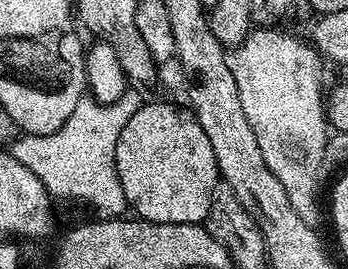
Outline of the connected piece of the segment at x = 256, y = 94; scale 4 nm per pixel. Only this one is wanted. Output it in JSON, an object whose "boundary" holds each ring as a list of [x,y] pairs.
{"boundary":[[[250,28],[244,41],[228,54],[229,70],[231,75],[235,77],[235,87],[239,89],[239,99],[243,103],[243,111],[247,115],[247,123],[251,123],[251,131],[255,131],[255,139],[259,139],[259,151],[263,151],[263,163],[271,171],[271,175],[275,175],[275,179],[279,179],[279,183],[283,183],[283,191],[287,191],[287,199],[291,199],[291,207],[295,207],[295,215],[299,215],[299,219],[303,219],[303,223],[317,227],[320,226],[319,223],[321,221],[321,209],[317,206],[317,192],[320,191],[321,185],[317,182],[317,177],[319,178],[321,173],[323,151],[327,147],[331,136],[331,126],[327,120],[327,109],[323,104],[323,89],[321,93],[321,64],[323,64],[323,61],[317,50],[304,40],[301,42],[297,38],[292,37],[291,34],[284,33],[281,29],[257,28]]]}

